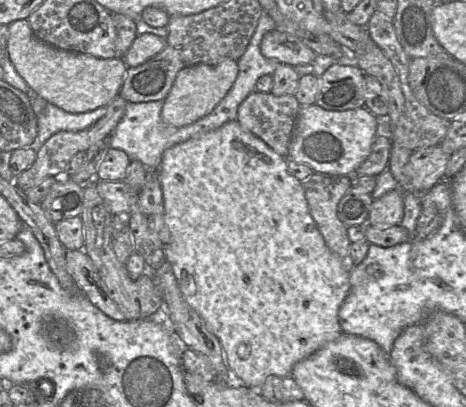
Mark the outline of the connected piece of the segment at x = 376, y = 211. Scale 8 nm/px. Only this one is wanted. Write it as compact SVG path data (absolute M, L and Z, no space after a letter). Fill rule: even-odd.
M400 188L373 201L366 224L386 228L400 225L404 215L404 199Z

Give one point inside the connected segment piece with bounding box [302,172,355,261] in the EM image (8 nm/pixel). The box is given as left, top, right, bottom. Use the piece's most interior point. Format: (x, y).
(323, 192)

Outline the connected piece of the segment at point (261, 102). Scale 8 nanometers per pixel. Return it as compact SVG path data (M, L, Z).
M252 92L239 106L239 124L264 141L273 151L284 158L289 157L290 144L301 105L294 95L274 96L271 93Z

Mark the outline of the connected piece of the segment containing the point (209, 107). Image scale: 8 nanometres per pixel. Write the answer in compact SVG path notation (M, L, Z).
M228 58L218 64L197 64L181 69L163 100L162 121L167 125L180 128L210 114L229 92L237 75L237 61Z

